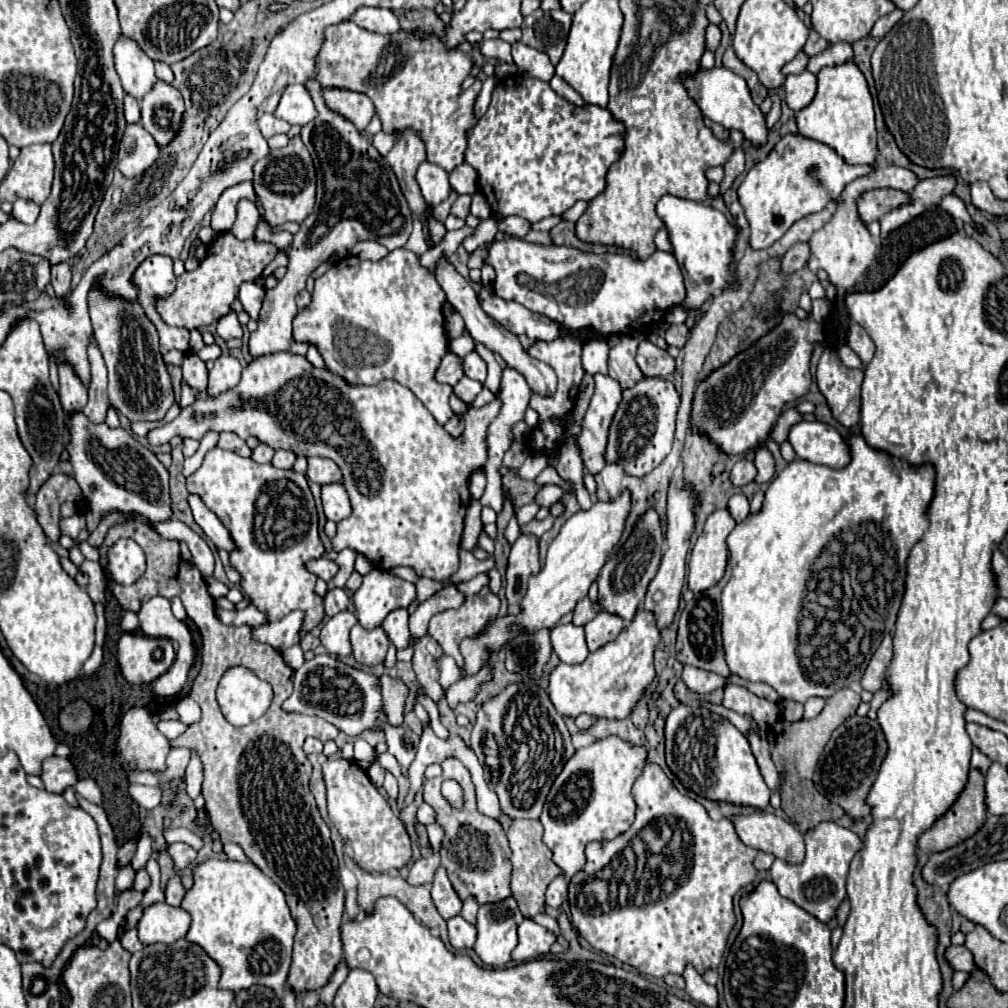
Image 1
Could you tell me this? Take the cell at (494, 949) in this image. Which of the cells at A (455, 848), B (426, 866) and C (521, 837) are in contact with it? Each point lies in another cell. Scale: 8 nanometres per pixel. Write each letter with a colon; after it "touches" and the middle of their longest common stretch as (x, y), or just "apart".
A: touches (495, 901)
B: apart
C: touches (518, 907)

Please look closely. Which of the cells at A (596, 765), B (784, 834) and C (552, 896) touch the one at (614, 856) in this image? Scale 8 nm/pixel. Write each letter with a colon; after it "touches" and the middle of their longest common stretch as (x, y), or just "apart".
A: touches (616, 835)
B: touches (739, 836)
C: touches (568, 890)

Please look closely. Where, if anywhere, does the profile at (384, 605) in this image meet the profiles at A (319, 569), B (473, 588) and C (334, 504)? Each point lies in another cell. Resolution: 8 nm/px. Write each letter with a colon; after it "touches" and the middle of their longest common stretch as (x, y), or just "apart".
A: apart
B: apart
C: apart

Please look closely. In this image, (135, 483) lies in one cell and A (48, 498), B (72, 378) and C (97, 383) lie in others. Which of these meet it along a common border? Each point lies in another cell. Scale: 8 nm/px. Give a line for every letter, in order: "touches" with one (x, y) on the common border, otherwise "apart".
A: touches (80, 488)
B: touches (73, 412)
C: touches (90, 419)

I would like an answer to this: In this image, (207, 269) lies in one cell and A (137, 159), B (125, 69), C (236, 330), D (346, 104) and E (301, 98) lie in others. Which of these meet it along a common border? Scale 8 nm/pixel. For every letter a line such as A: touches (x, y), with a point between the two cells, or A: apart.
A: apart
B: apart
C: touches (223, 315)
D: apart
E: apart

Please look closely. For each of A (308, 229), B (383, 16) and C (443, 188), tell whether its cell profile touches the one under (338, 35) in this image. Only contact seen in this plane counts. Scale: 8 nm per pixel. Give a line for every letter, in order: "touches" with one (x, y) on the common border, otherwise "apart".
A: touches (318, 81)
B: touches (372, 31)
C: touches (437, 165)

